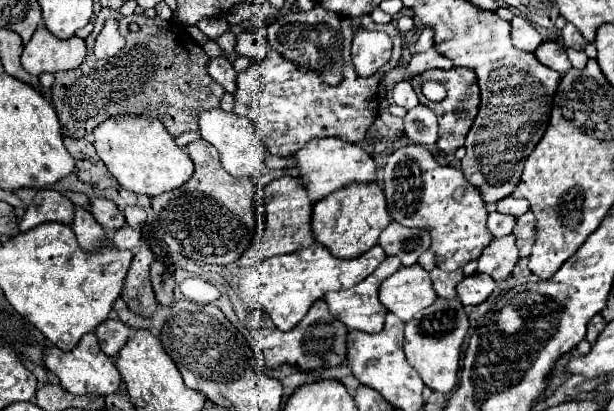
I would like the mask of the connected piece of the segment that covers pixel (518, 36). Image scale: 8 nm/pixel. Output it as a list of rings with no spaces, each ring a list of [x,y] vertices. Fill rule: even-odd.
[[[514,16],[510,20],[510,24],[512,24],[512,44],[518,50],[534,52],[538,48],[538,44],[542,42],[542,36],[538,34],[538,30],[520,16]]]

